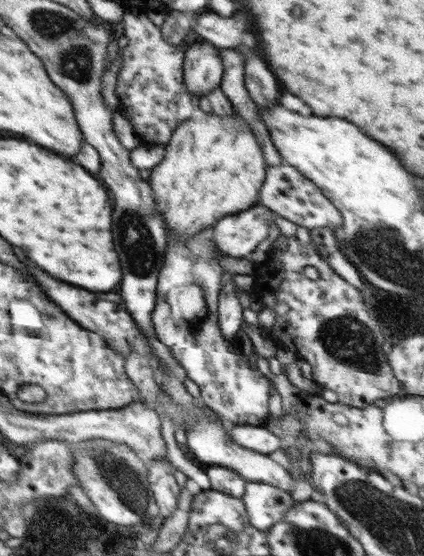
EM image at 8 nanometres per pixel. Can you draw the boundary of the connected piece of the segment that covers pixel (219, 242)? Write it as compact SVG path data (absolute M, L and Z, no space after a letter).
M252 206L244 211L224 215L222 219L216 221L213 226L212 241L214 241L216 249L224 251L224 256L249 258L250 254L256 250L256 246L268 236L272 222L274 222L273 211L264 206Z

